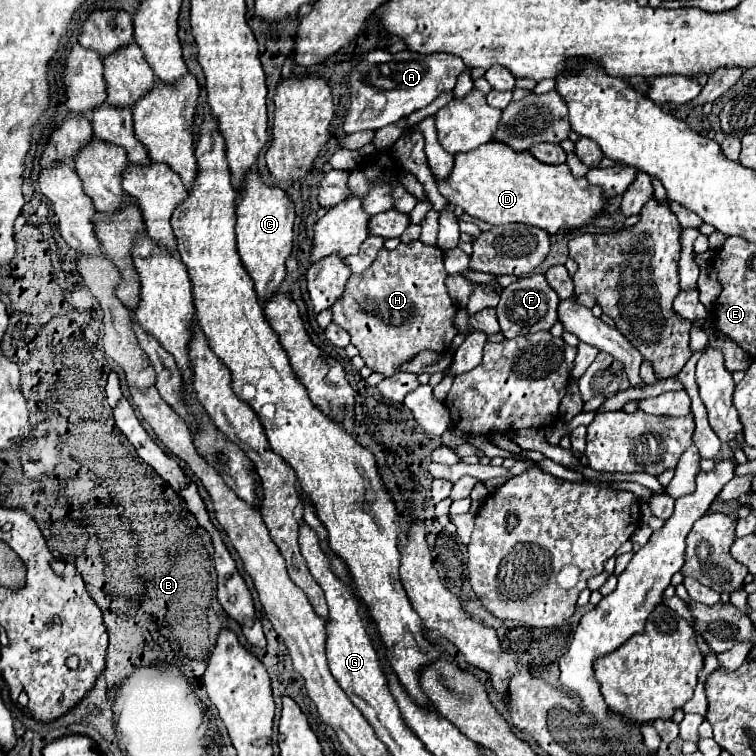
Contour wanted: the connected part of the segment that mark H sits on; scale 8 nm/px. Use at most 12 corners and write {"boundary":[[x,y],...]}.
{"boundary":[[380,249],[332,305],[372,371],[446,351],[442,249]]}

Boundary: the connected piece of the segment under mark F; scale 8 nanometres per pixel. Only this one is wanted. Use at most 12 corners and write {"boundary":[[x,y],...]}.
{"boundary":[[542,273],[508,285],[496,307],[506,339],[548,331],[560,299]]}

